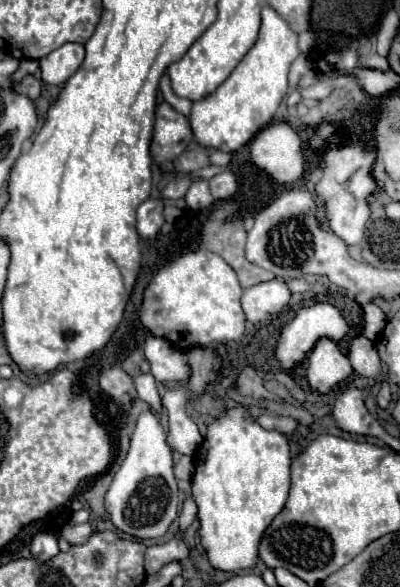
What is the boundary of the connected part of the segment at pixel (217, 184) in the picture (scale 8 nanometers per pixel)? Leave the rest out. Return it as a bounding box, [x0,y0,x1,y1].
[209,171,237,201]

